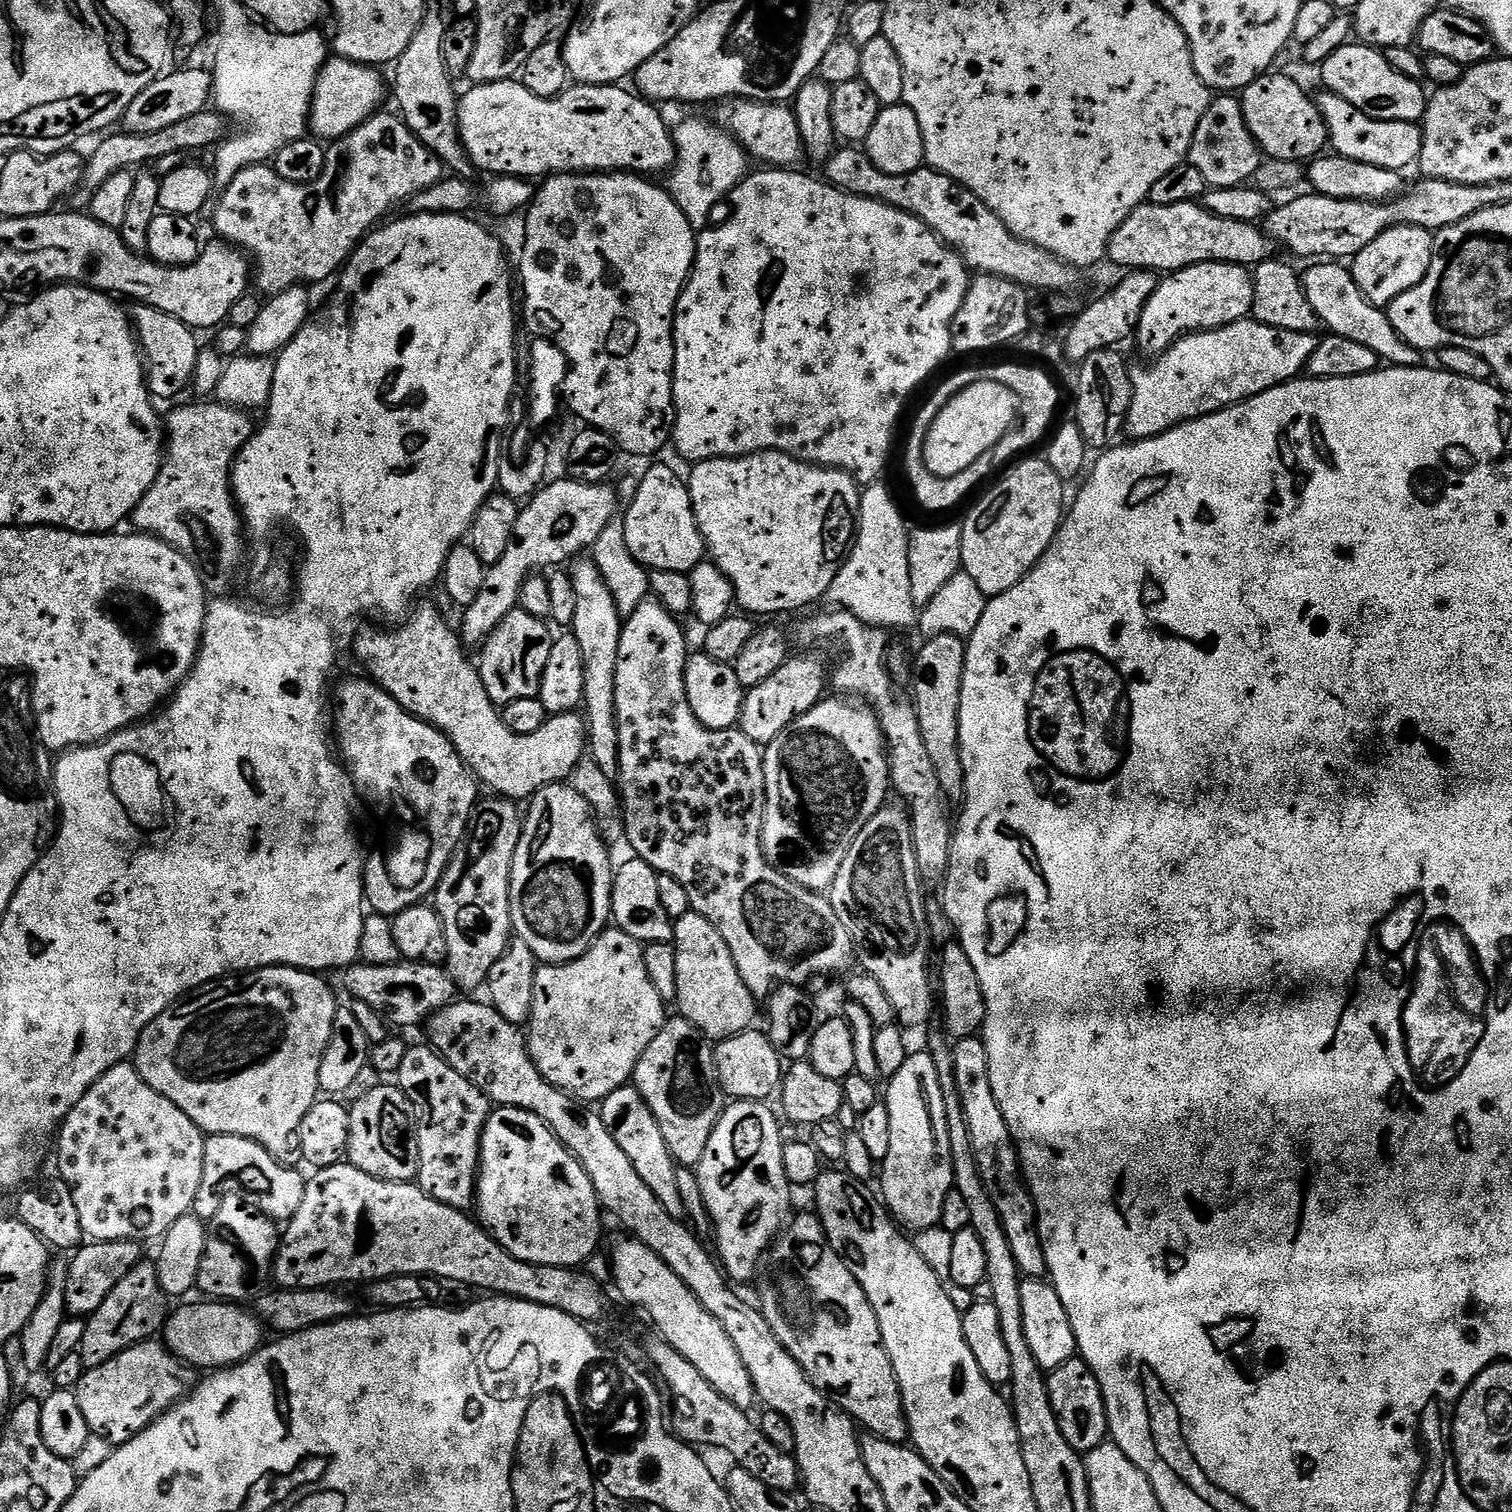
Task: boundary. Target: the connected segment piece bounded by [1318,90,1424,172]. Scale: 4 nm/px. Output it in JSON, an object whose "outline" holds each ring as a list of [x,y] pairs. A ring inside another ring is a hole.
{"outline":[[[1324,90],[1318,96],[1320,113],[1328,127],[1328,138],[1335,155],[1354,158],[1358,162],[1370,162],[1370,166],[1382,166],[1386,170],[1400,172],[1417,163],[1424,137],[1419,123],[1401,120],[1375,120],[1362,114],[1346,98]],[[1336,147],[1336,148],[1335,148]]]}

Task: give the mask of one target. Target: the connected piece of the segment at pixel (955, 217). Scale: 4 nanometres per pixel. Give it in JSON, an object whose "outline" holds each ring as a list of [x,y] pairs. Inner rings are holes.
{"outline":[[[840,146],[827,157],[823,165],[827,183],[851,196],[861,196],[901,208],[906,214],[917,216],[935,236],[959,254],[969,269],[985,276],[1001,276],[1025,289],[1040,288],[1044,292],[1068,292],[1079,282],[1081,273],[1070,264],[1034,246],[1019,240],[968,188],[935,168],[922,166],[910,174],[886,174],[872,164],[867,151],[856,146]]]}

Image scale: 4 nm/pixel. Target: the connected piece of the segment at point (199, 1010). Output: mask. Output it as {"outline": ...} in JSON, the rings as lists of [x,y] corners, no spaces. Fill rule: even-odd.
{"outline":[[[277,966],[275,968],[257,968],[255,972],[229,974],[211,984],[205,984],[203,988],[196,989],[187,998],[181,999],[172,1007],[167,1008],[162,1015],[154,1018],[154,1022],[150,1022],[146,1026],[146,1030],[136,1044],[134,1053],[134,1063],[138,1074],[142,1074],[145,1082],[154,1086],[154,1090],[158,1090],[158,1094],[162,1094],[162,1098],[170,1098],[170,1102],[174,1102],[174,1106],[178,1106],[178,1110],[182,1110],[182,1114],[186,1114],[186,1118],[194,1121],[200,1127],[201,1132],[208,1136],[250,1138],[261,1144],[275,1160],[291,1161],[291,1156],[295,1157],[298,1152],[302,1118],[306,1118],[306,1114],[318,1099],[320,1092],[318,1070],[322,1066],[322,1054],[330,1042],[330,1030],[334,1026],[338,1007],[338,1001],[336,1001],[335,994],[332,993],[331,986],[324,979],[323,975],[305,972],[303,968]]]}

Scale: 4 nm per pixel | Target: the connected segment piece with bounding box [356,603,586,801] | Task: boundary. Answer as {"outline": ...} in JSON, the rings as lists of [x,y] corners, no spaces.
{"outline":[[[422,604],[397,627],[401,627],[397,632],[379,632],[372,628],[357,638],[356,656],[369,672],[365,673],[383,691],[385,688],[408,711],[405,713],[409,717],[425,720],[427,724],[432,724],[439,732],[444,733],[481,785],[489,784],[494,791],[501,792],[512,800],[527,801],[548,784],[567,781],[579,766],[580,760],[586,756],[586,721],[583,715],[564,712],[561,716],[552,716],[542,726],[542,730],[534,730],[534,734],[529,736],[519,736],[511,732],[504,725],[497,705],[486,694],[479,667],[464,657],[466,648],[457,629],[455,632],[444,621],[443,614],[434,605]]]}

